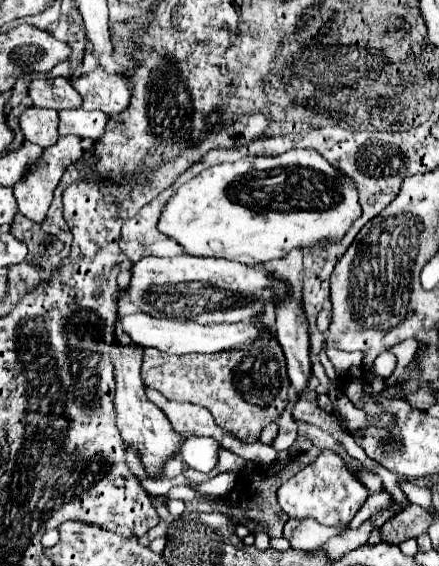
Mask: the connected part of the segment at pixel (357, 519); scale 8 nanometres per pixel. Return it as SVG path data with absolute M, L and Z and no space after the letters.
M387 491L370 495L349 523L349 527L358 528L365 521L369 520L373 513L381 511L383 507L390 505L391 502L392 496Z

